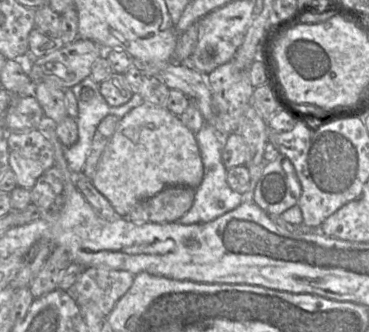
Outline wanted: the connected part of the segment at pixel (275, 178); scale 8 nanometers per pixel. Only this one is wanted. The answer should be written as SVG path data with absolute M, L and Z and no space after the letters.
M280 154L273 162L265 162L253 194L253 202L269 216L281 216L298 204L301 184L292 162Z

